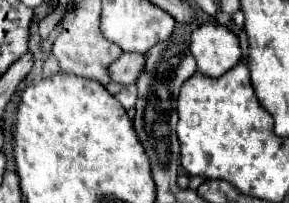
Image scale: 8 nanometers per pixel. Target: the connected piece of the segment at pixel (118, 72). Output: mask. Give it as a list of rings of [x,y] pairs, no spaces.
[[[124,52],[114,64],[110,64],[110,76],[116,84],[136,84],[138,74],[144,68],[144,56],[136,52]]]

